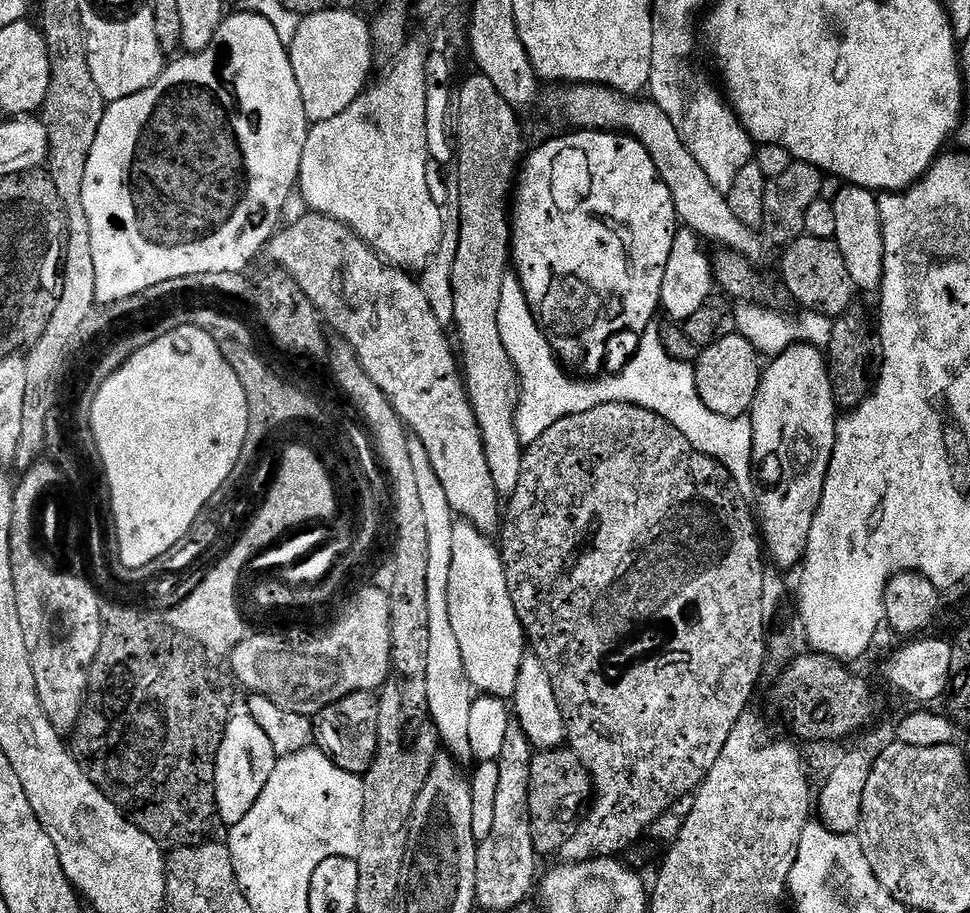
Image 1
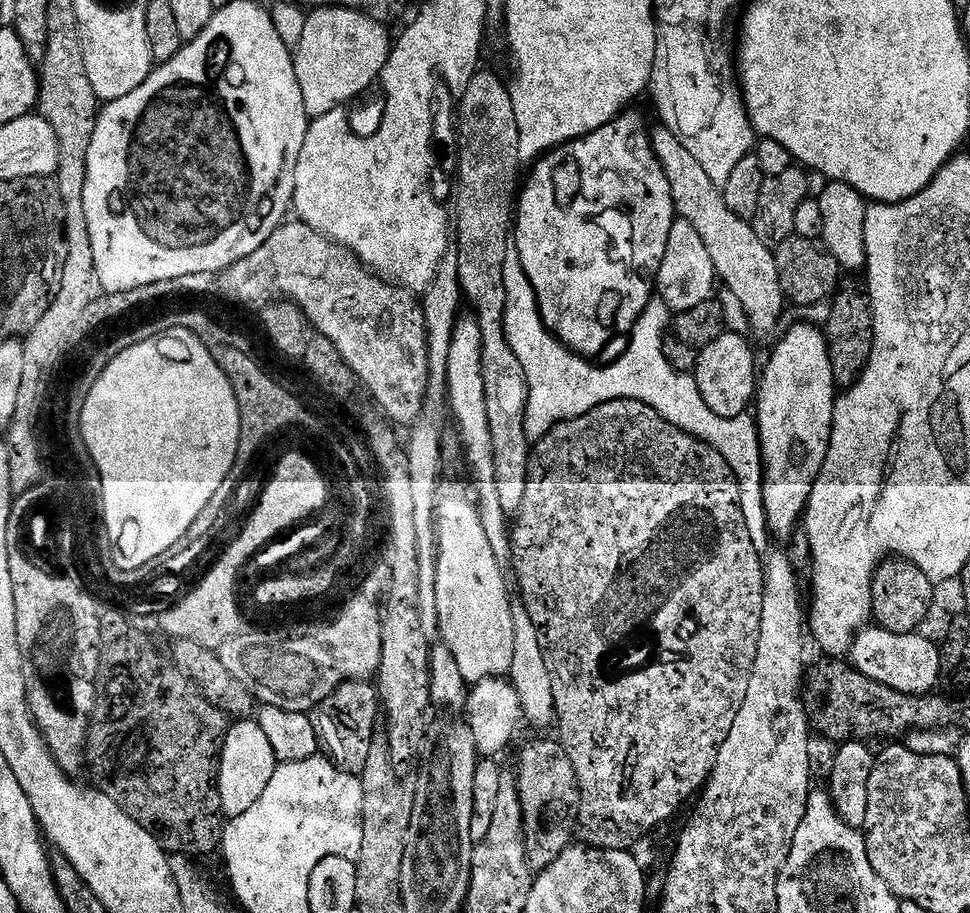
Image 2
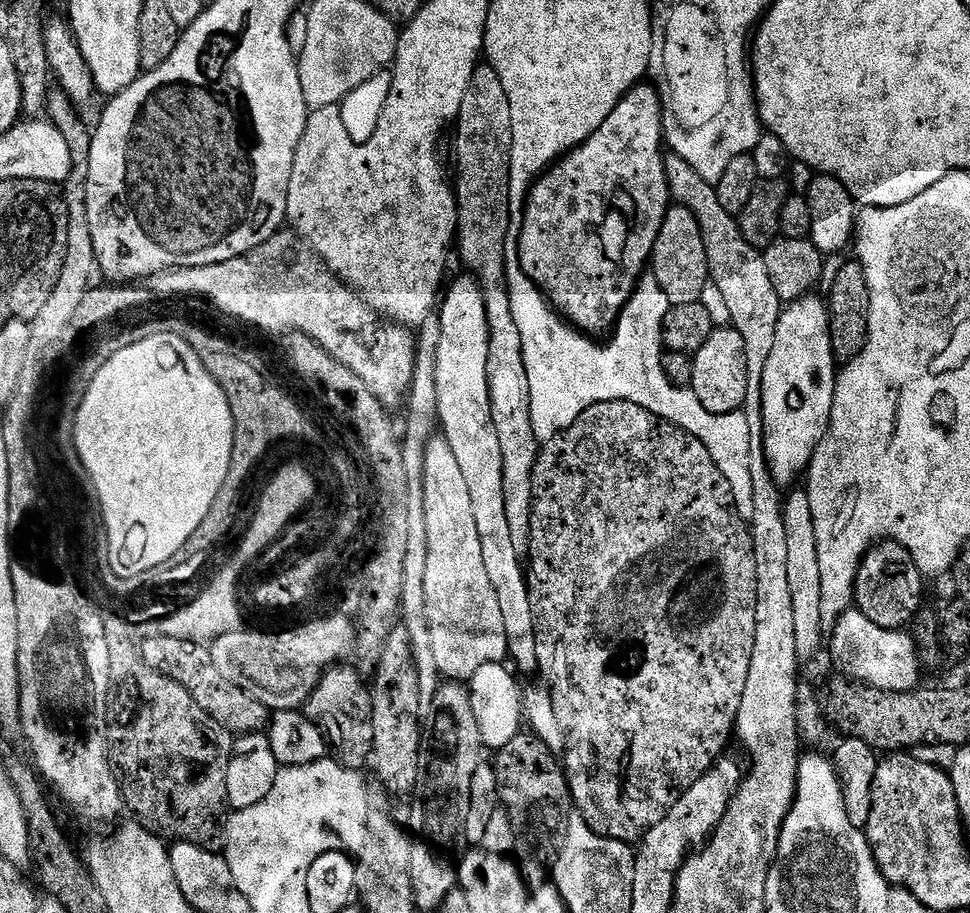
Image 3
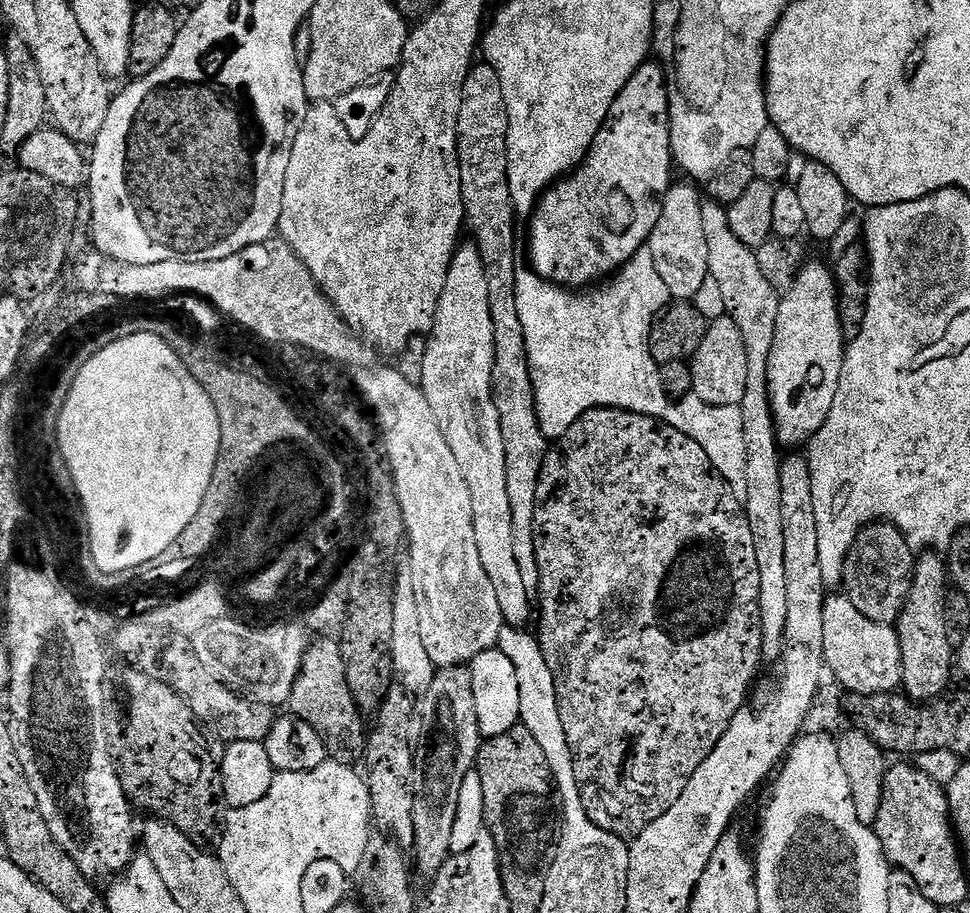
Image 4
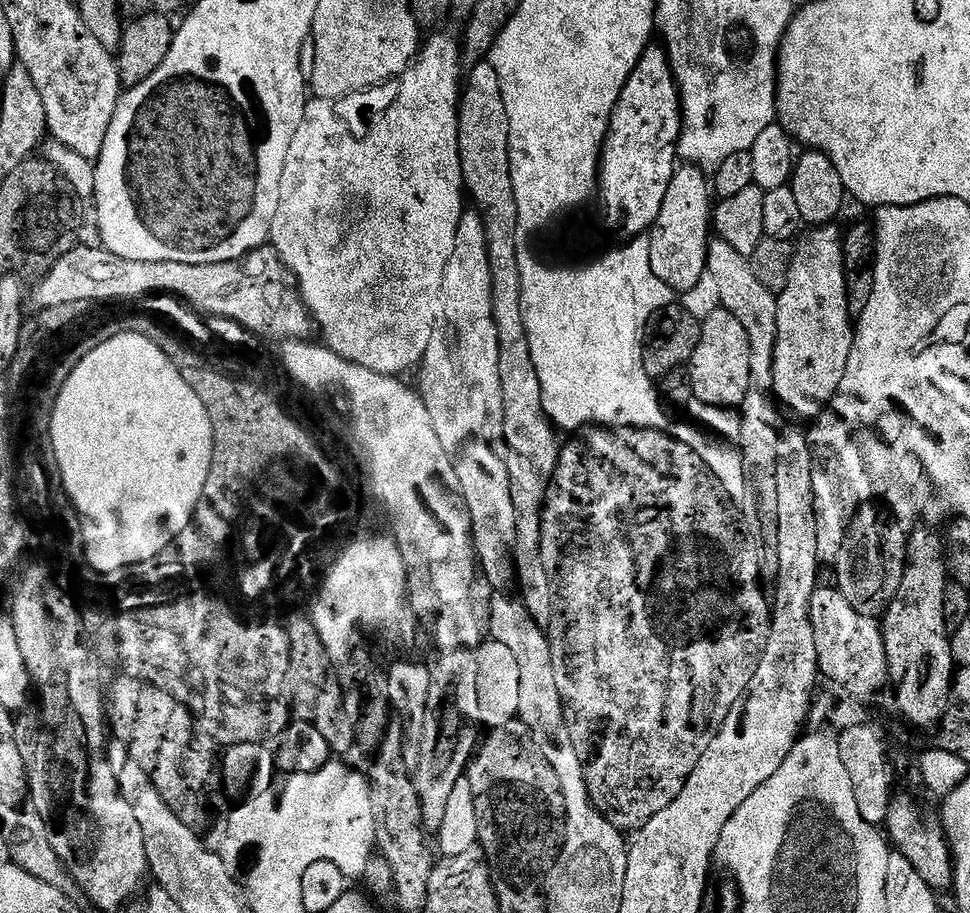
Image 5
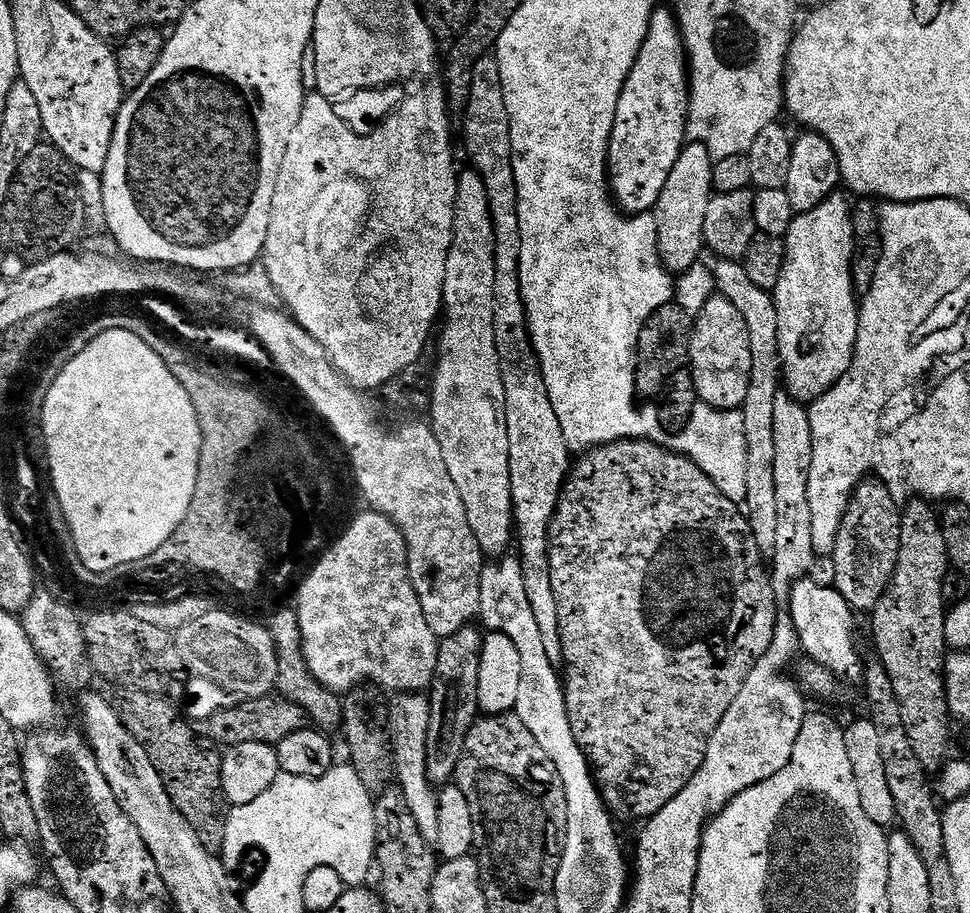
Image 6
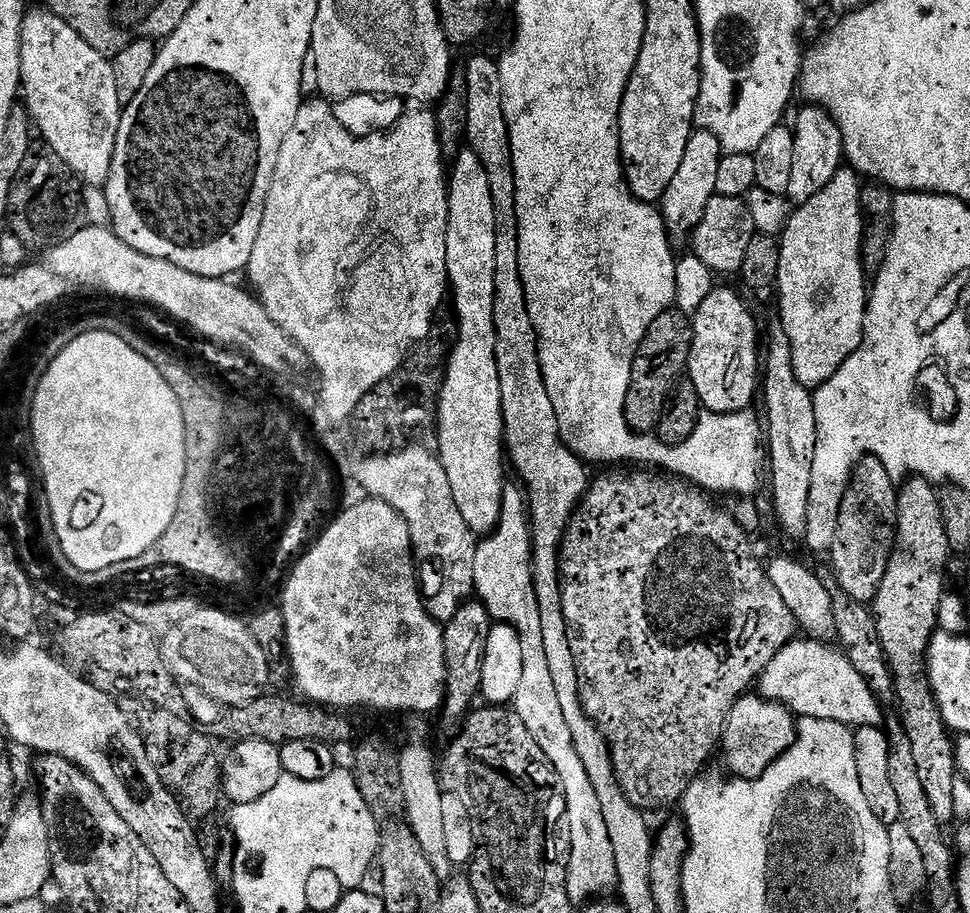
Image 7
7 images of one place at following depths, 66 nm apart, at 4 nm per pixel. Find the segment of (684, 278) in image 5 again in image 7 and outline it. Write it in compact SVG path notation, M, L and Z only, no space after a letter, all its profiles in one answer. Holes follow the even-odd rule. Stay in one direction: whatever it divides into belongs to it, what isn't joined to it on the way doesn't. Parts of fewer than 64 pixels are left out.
M699 130L693 131L690 142L686 142L686 154L682 154L682 166L678 166L678 174L674 174L673 180L670 181L670 186L666 186L664 196L658 202L658 207L664 217L664 224L673 237L691 237L692 231L698 226L698 222L702 222L702 214L706 210L710 198L716 195L718 162L721 155L720 143L718 138L714 138L714 134Z

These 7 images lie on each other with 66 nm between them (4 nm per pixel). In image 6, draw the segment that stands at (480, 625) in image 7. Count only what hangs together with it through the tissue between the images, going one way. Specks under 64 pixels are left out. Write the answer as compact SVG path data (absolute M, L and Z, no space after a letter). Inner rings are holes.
M469 626L440 640L436 676L432 679L430 689L432 709L426 745L426 770L433 785L447 785L455 777L466 734L470 734L478 719L478 670L480 655L484 649L484 637L485 633L479 627Z

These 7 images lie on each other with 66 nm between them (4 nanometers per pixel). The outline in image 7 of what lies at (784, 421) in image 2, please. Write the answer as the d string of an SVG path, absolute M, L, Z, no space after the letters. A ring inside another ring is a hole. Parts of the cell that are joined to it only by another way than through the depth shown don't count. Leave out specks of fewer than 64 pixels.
M844 166L837 172L836 176L830 182L830 186L826 186L826 190L818 190L818 194L814 194L814 198L810 198L805 204L799 205L788 217L788 225L784 227L782 235L779 237L780 245L780 265L778 266L778 274L774 285L774 292L780 295L780 320L779 327L783 328L786 338L790 338L790 346L792 347L792 361L794 362L794 374L798 374L798 382L802 382L802 386L806 386L810 390L821 388L830 378L834 378L834 374L838 374L838 370L842 366L842 362L846 362L846 358L850 358L850 354L854 354L854 350L858 350L858 346L864 337L864 315L868 309L868 293L869 285L864 284L866 273L862 262L860 261L860 247L862 246L862 238L864 237L864 211L860 205L860 189L862 180L857 173L851 168Z

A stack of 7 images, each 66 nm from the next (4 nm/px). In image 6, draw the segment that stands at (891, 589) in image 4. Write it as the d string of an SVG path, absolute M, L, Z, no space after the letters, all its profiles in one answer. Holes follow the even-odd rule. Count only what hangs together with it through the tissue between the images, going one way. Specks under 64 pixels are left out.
M865 478L857 484L834 542L830 557L832 572L836 575L834 587L846 598L853 610L871 610L890 586L890 578L898 566L898 550L902 530L901 505L892 497L893 489L879 478Z

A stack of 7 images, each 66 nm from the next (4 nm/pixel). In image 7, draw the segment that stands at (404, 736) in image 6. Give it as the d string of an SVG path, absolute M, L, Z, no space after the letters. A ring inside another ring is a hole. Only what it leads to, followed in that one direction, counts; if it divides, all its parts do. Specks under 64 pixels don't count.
M418 714L409 715L406 722L406 740L404 746L399 749L399 773L401 775L402 790L400 799L402 801L403 819L408 829L418 838L418 846L422 846L422 854L430 862L430 866L441 878L453 875L454 865L446 854L446 834L443 833L442 823L442 798L445 791L440 786L438 764L436 756L428 744L428 724L425 717Z

